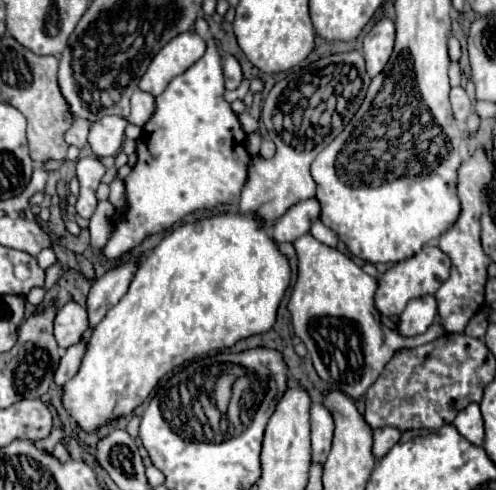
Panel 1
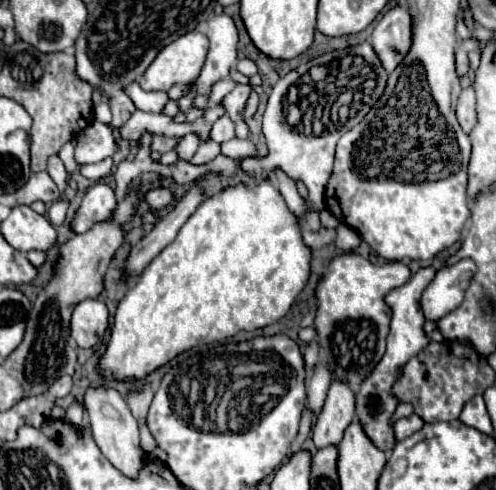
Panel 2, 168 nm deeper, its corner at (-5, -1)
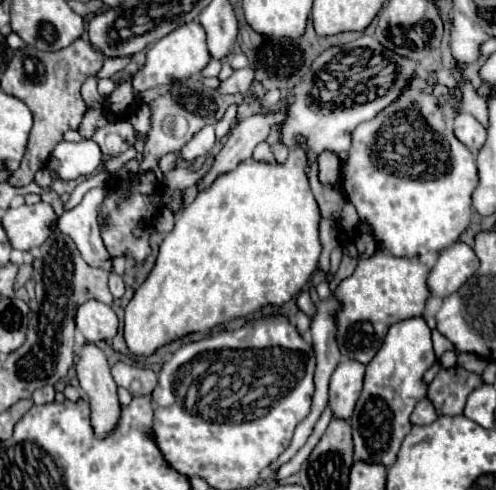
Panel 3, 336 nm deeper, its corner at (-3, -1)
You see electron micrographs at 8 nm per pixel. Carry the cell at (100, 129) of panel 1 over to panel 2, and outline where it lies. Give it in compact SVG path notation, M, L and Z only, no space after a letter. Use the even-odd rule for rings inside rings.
M91 121L85 131L77 135L77 147L75 147L75 159L79 165L85 163L99 163L105 157L113 157L117 153L119 145L115 139L115 131L107 123Z

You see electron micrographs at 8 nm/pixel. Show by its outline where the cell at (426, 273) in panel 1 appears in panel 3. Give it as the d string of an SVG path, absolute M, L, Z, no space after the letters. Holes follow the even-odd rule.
M411 317L389 327L383 347L367 365L365 387L351 415L357 461L379 463L387 469L395 463L399 447L405 435L411 431L411 411L415 409L417 401L427 395L429 385L423 381L423 375L435 363L435 359L431 329L421 317Z

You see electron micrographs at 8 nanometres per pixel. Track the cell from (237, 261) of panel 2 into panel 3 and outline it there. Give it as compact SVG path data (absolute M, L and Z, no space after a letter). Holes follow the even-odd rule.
M301 147L289 151L285 163L247 159L229 173L219 175L187 205L175 229L163 239L153 271L135 291L125 309L125 341L131 353L151 355L165 343L187 333L207 331L219 323L249 315L265 305L283 305L295 297L317 269L321 255L321 211L307 179L307 153Z

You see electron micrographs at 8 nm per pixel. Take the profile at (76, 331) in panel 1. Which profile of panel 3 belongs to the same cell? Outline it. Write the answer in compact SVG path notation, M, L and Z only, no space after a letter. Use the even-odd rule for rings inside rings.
M91 299L77 309L77 329L89 343L113 339L117 335L117 327L119 319L115 311L105 303Z

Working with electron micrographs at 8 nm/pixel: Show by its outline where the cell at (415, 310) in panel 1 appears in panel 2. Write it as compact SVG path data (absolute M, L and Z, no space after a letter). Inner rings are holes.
M461 259L451 267L441 267L421 297L421 309L427 321L439 321L461 305L465 287L477 267L471 259Z

